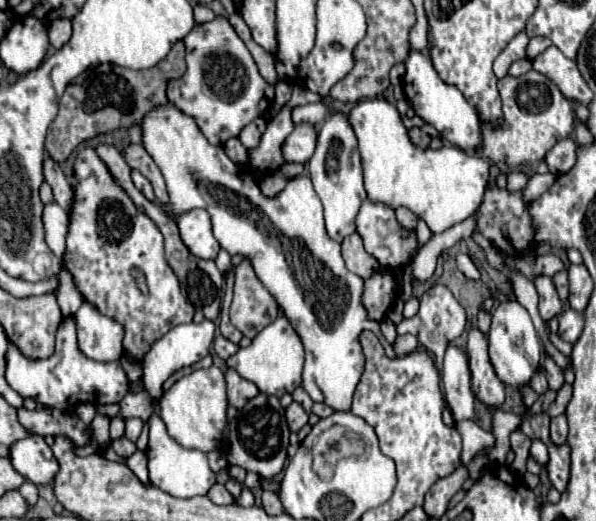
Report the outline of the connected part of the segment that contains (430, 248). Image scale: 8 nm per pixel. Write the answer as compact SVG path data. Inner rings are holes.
M474 217L462 221L460 225L454 225L452 229L446 229L440 235L432 235L432 239L422 247L422 251L412 261L412 281L426 283L434 275L438 255L444 249L452 247L456 241L470 237L472 231L474 231Z

